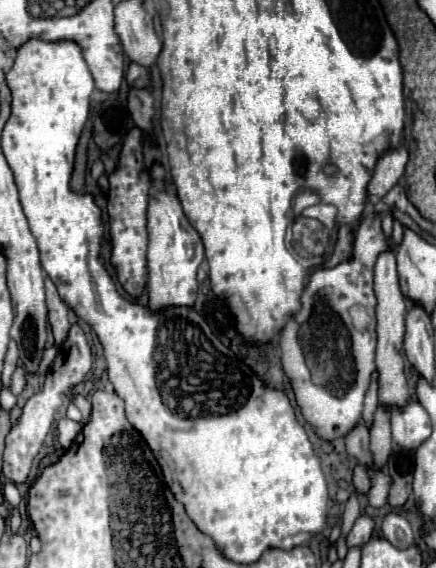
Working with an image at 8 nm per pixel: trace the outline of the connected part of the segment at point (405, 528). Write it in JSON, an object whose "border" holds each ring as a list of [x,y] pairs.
{"border":[[[388,514],[382,522],[382,536],[396,548],[404,550],[414,544],[414,534],[408,520],[400,514]]]}

